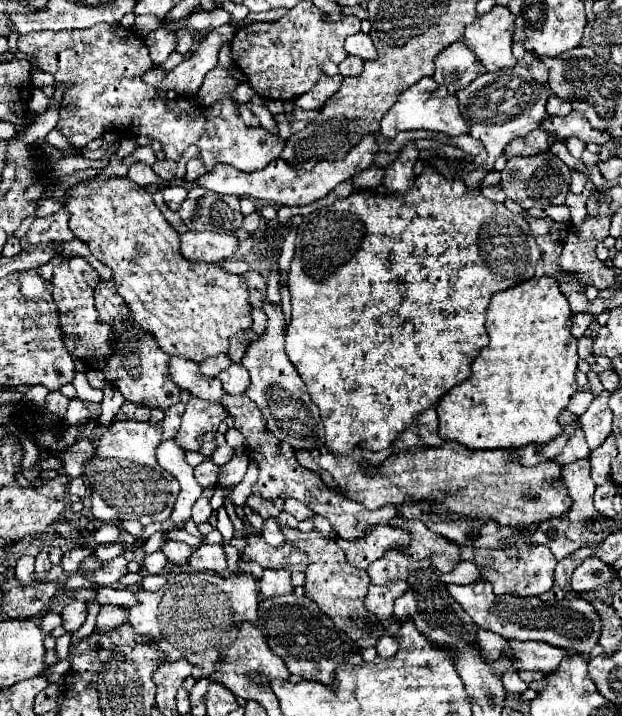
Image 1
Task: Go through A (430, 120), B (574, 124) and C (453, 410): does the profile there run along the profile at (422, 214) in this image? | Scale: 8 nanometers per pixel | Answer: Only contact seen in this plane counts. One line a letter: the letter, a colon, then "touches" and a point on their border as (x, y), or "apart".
A: apart
B: apart
C: touches (487, 337)

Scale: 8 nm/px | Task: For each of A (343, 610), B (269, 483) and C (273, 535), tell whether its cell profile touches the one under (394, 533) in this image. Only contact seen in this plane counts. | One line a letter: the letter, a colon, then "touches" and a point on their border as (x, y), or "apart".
A: touches (347, 558)
B: touches (366, 534)
C: apart

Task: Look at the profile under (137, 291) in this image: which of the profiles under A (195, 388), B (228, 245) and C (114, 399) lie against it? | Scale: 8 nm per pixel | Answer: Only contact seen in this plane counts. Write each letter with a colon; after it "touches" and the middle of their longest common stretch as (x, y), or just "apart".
A: touches (186, 358)
B: touches (189, 258)
C: apart

